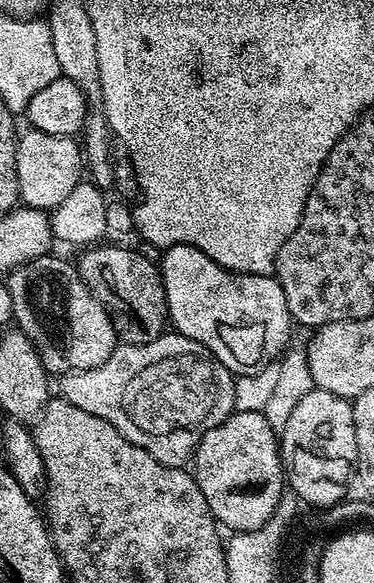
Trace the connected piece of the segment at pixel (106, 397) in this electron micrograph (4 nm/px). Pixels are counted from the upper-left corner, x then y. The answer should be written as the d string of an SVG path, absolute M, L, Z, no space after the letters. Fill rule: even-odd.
M164 332L157 340L136 346L116 345L105 364L88 370L72 370L62 375L61 382L61 397L65 401L93 416L101 416L101 420L113 424L121 436L145 448L149 456L166 466L186 467L205 432L224 422L235 410L235 384L231 371L226 370L200 342L189 340L189 336L178 332Z

